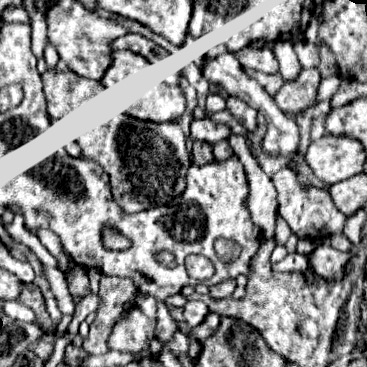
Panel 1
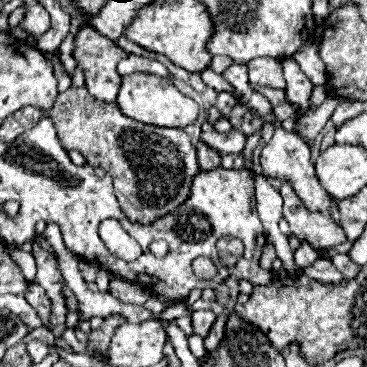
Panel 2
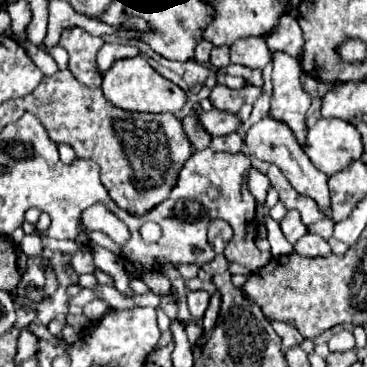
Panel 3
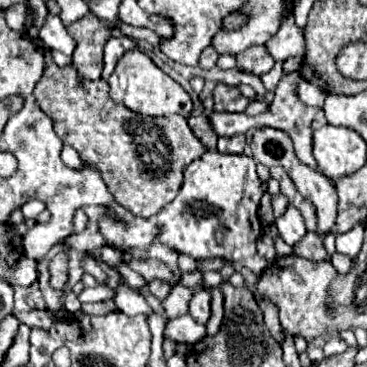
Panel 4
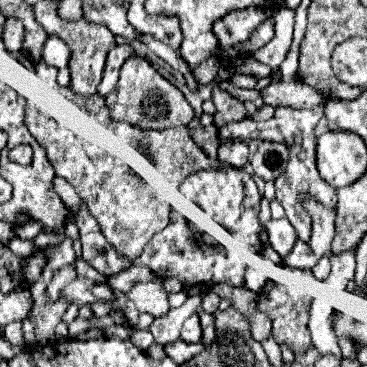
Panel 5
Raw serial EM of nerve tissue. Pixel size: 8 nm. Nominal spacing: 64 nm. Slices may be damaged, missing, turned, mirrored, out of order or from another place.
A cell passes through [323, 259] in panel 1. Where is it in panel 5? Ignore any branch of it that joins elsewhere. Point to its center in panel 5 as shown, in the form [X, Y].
[302, 258]

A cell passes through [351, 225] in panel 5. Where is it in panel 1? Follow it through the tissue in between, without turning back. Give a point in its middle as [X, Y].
[349, 194]

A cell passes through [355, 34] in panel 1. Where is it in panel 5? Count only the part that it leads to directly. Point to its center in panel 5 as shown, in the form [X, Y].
[336, 15]

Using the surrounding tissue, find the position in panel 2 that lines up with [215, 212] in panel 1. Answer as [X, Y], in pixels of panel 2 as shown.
[218, 210]

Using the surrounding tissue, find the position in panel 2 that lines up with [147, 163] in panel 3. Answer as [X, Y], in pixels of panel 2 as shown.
[160, 178]

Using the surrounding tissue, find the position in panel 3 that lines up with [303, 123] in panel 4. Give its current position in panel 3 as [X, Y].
[301, 118]

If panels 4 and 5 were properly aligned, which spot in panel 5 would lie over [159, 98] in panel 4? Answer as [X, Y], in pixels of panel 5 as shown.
[158, 107]

